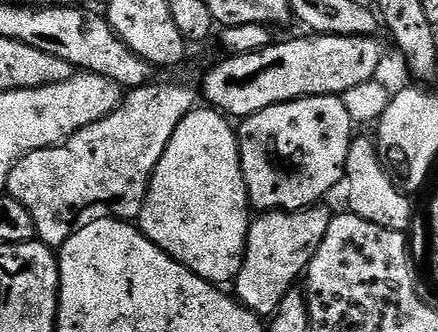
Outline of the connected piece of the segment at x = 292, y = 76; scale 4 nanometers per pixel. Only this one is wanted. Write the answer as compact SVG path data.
M312 32L304 35L306 38L289 38L286 42L280 40L274 41L267 48L263 48L259 52L247 52L246 54L234 54L232 56L225 56L218 66L213 66L205 74L205 94L203 90L203 98L205 98L210 107L214 110L220 110L222 114L228 116L233 120L244 120L250 118L252 114L263 112L263 108L271 108L275 104L283 104L284 102L294 102L300 98L310 98L311 96L327 96L328 94L335 94L343 96L351 88L357 87L364 82L372 82L378 77L377 69L385 62L385 46L380 42L380 37L374 36L368 38L367 36L327 36L326 34L315 34Z

